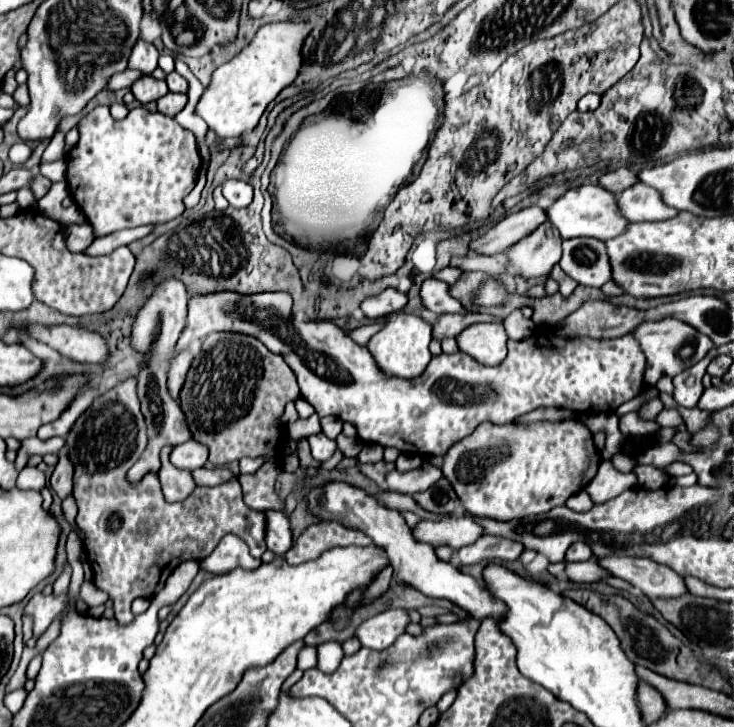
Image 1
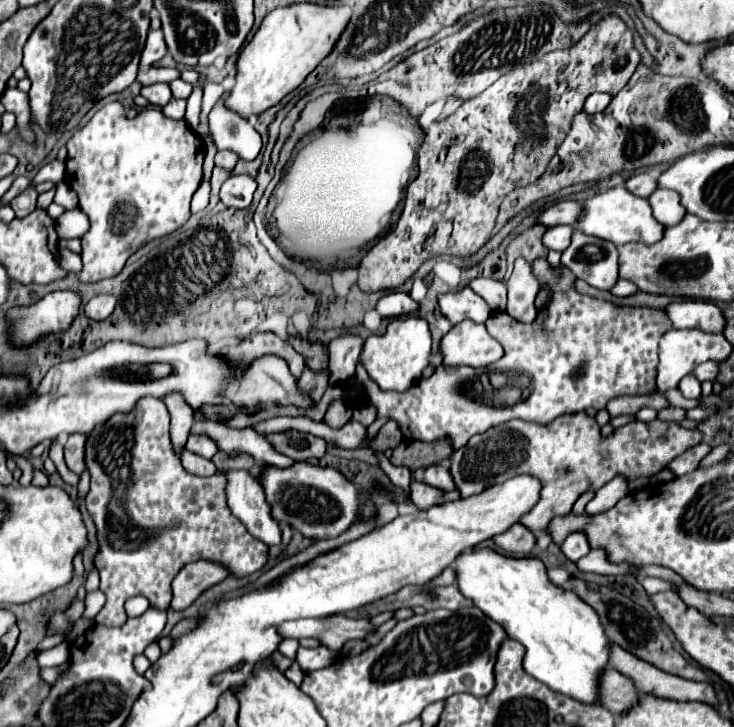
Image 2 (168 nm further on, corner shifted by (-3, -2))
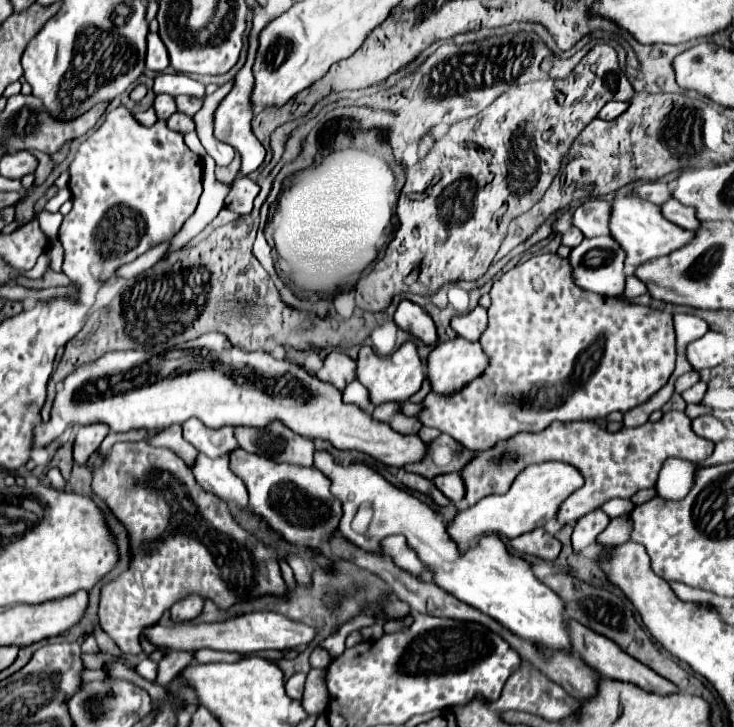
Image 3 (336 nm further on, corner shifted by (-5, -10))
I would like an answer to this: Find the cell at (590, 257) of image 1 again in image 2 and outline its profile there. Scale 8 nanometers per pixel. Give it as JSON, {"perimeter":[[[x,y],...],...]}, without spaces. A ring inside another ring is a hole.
{"perimeter":[[[572,233],[570,247],[562,253],[562,265],[596,289],[612,289],[618,281],[618,249],[604,239]]]}

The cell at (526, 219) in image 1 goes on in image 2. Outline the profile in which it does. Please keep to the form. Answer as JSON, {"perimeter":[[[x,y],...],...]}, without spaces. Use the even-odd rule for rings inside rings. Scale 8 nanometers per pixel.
{"perimeter":[[[558,201],[558,203],[550,205],[548,209],[544,209],[536,217],[536,225],[544,225],[544,227],[554,227],[554,225],[564,225],[564,223],[574,225],[576,215],[580,215],[580,203],[576,203],[576,201]]]}

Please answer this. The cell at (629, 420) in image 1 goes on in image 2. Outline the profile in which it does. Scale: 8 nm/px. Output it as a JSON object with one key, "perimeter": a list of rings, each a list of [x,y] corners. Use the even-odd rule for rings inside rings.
{"perimeter":[[[668,407],[668,409],[662,409],[660,411],[660,421],[676,421],[680,423],[684,419],[686,411],[680,409],[680,407]]]}

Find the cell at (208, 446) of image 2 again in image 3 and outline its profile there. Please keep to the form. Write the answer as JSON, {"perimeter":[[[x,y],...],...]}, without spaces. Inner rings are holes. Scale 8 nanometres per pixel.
{"perimeter":[[[188,419],[182,423],[182,435],[186,441],[190,441],[200,453],[208,457],[222,457],[236,449],[236,439],[232,433],[232,427],[222,429],[210,429],[204,427],[198,419]]]}

